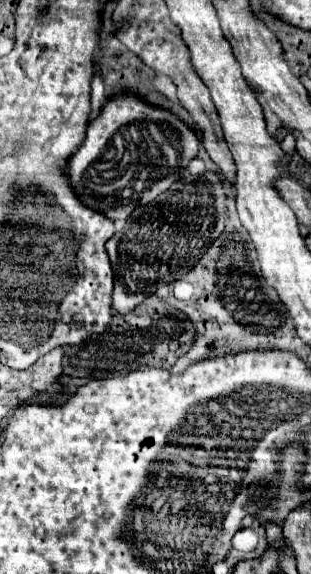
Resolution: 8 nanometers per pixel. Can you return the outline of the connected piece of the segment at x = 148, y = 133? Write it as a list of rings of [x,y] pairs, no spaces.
[[[117,95],[105,103],[99,117],[89,123],[87,137],[77,149],[77,153],[69,159],[69,179],[77,193],[77,197],[91,209],[99,211],[111,221],[127,219],[137,205],[147,205],[157,195],[167,191],[175,181],[179,181],[179,173],[185,165],[197,155],[199,137],[173,113],[151,107],[143,103],[137,95]]]

